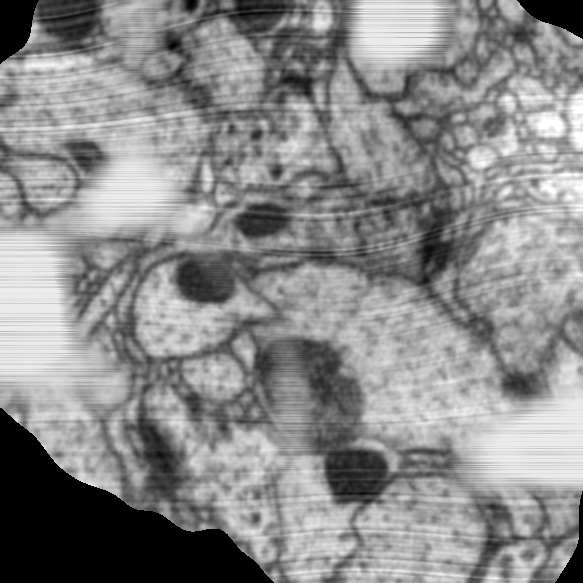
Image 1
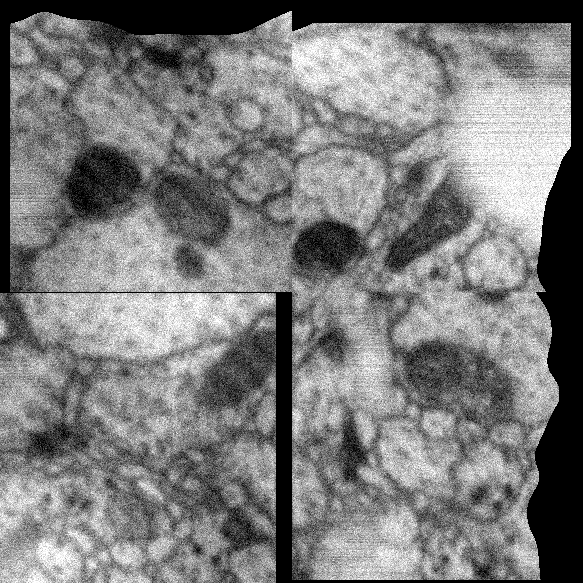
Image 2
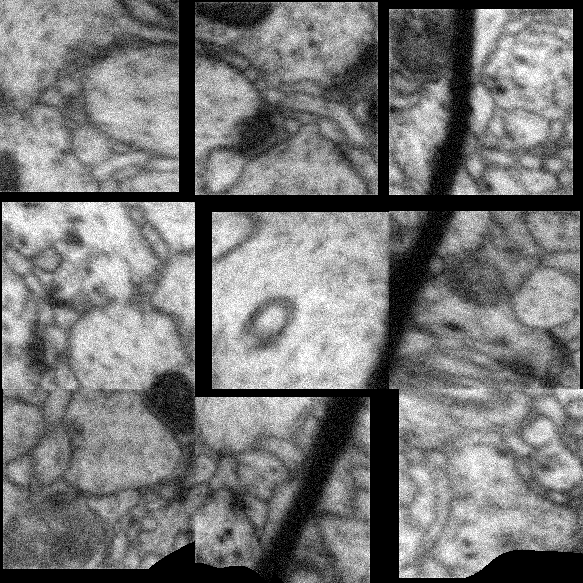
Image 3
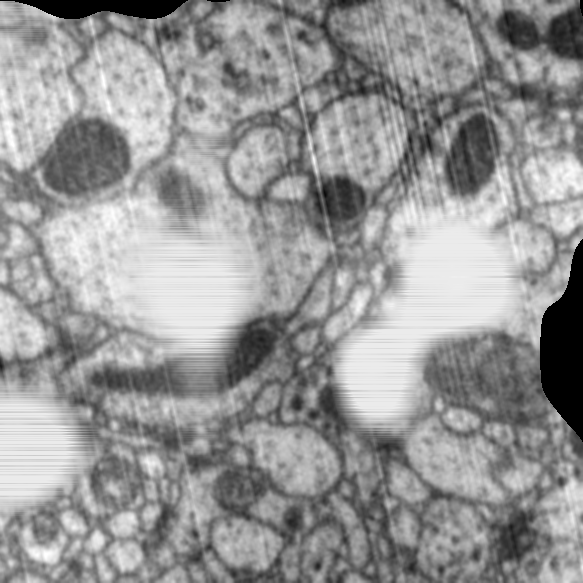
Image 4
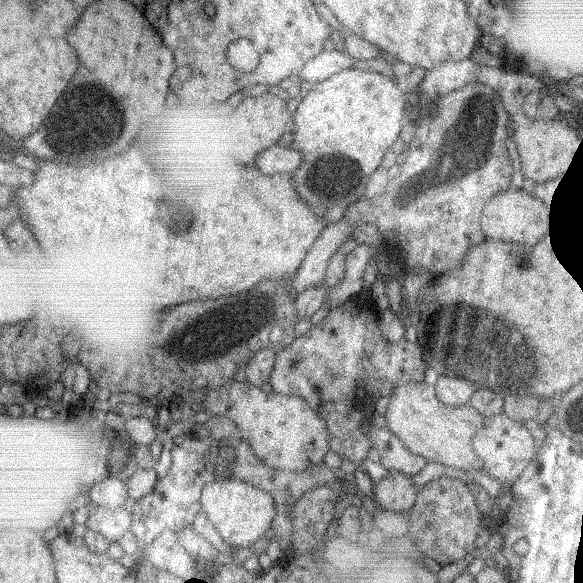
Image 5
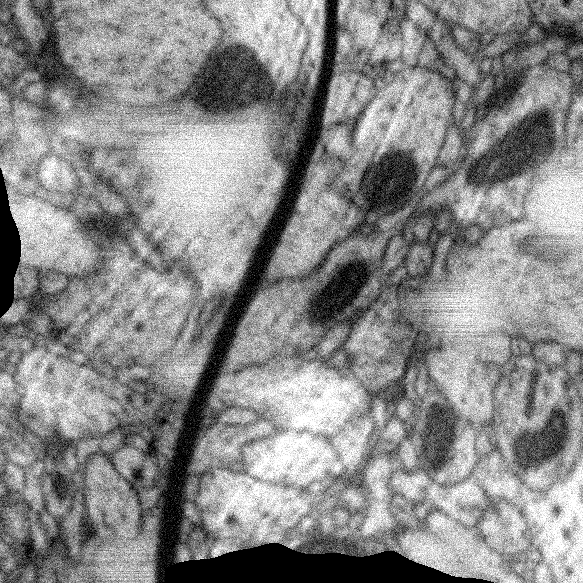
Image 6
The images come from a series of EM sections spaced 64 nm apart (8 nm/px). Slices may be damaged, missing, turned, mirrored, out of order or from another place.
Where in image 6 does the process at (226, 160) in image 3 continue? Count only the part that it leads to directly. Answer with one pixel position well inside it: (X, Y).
(339, 142)

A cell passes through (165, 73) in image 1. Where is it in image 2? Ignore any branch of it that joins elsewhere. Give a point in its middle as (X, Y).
(437, 424)

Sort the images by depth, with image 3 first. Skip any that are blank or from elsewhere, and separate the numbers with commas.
3, 4, 5, 2, 6, 1

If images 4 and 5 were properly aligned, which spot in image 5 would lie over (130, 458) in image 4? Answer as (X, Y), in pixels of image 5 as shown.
(122, 426)

